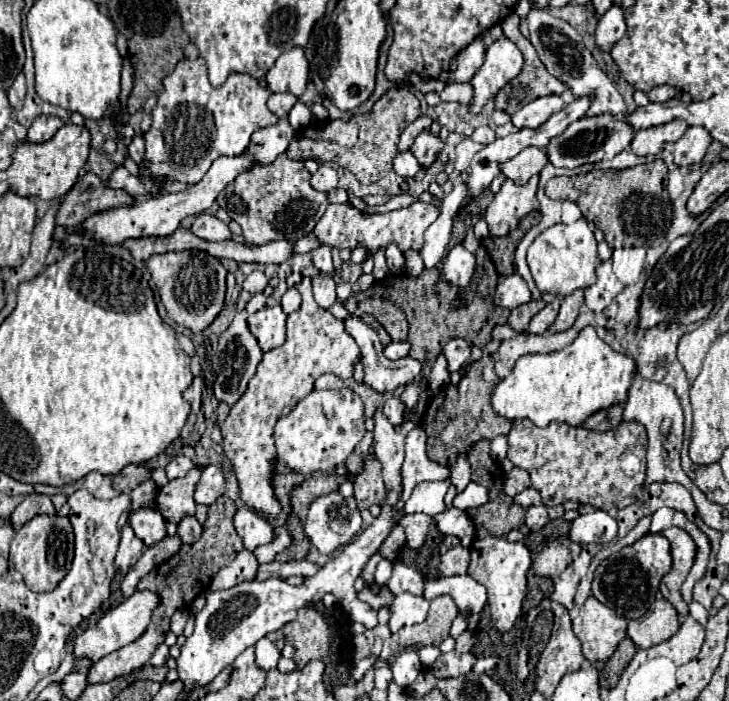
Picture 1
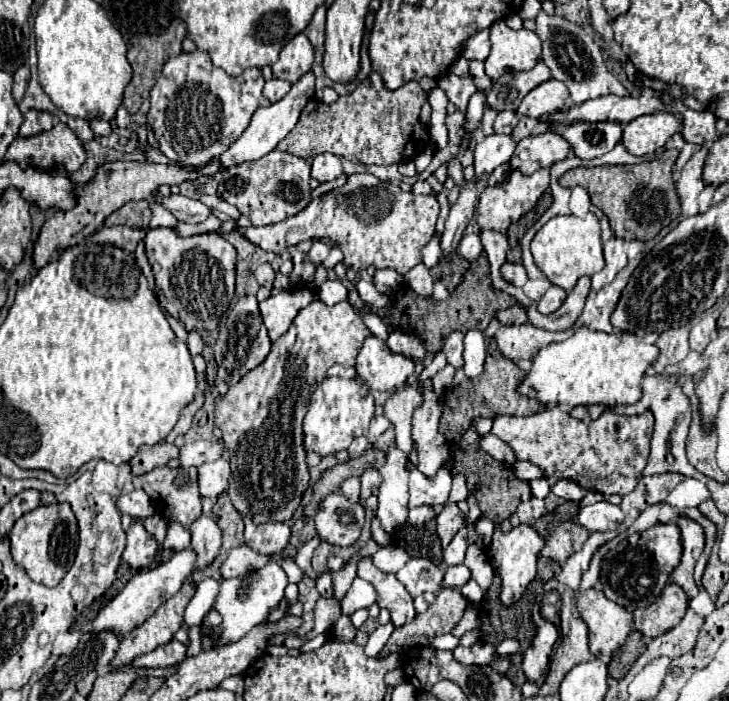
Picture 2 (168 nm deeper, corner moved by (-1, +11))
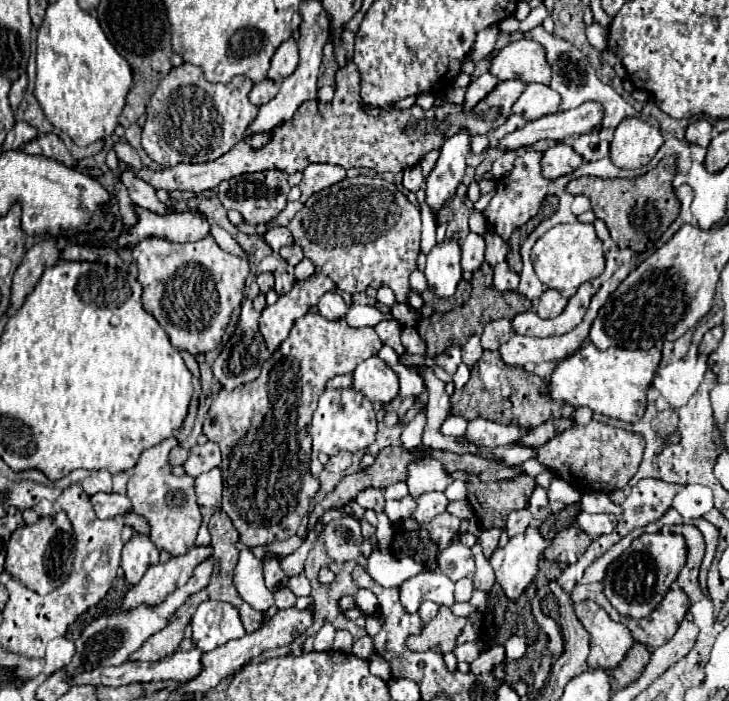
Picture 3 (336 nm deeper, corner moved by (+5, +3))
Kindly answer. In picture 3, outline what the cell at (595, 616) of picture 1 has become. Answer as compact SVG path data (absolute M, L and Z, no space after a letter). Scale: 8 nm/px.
M583 600L575 604L575 614L591 634L589 666L613 670L619 666L633 646L633 636L625 624L613 622L609 614L593 600Z

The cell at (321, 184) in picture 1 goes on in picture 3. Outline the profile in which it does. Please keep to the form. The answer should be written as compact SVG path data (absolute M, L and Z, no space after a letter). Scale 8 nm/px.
M309 164L303 170L303 180L299 182L301 188L301 202L305 202L311 194L321 192L345 178L345 168L333 164Z

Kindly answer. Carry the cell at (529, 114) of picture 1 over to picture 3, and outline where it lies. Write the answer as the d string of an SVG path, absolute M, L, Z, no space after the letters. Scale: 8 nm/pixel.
M527 84L523 94L513 104L513 112L523 116L525 120L537 120L547 114L555 114L559 110L559 94L545 84Z

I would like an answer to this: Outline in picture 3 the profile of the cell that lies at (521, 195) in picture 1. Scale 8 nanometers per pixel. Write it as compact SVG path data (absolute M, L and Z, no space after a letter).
M525 150L519 154L519 158L515 160L515 166L511 170L509 176L501 178L497 182L495 188L495 196L491 198L487 210L483 212L487 224L503 238L509 240L509 236L513 234L513 230L517 230L519 226L523 226L527 220L531 220L539 208L543 198L547 196L547 188L549 188L549 180L541 176L541 158L543 152L539 150Z

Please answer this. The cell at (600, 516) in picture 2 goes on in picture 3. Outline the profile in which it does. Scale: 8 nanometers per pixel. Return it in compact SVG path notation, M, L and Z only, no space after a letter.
M581 512L577 516L577 526L591 538L599 538L603 534L609 534L615 530L617 526L617 518L615 514L589 514L589 512Z

